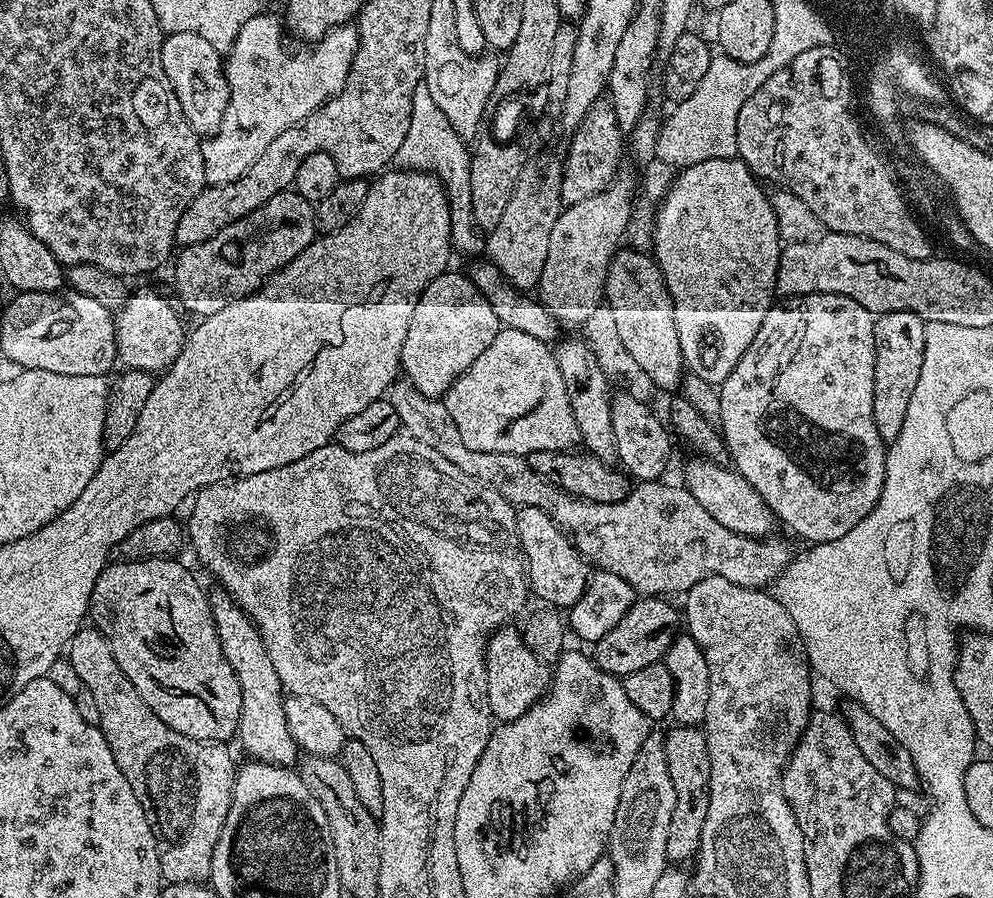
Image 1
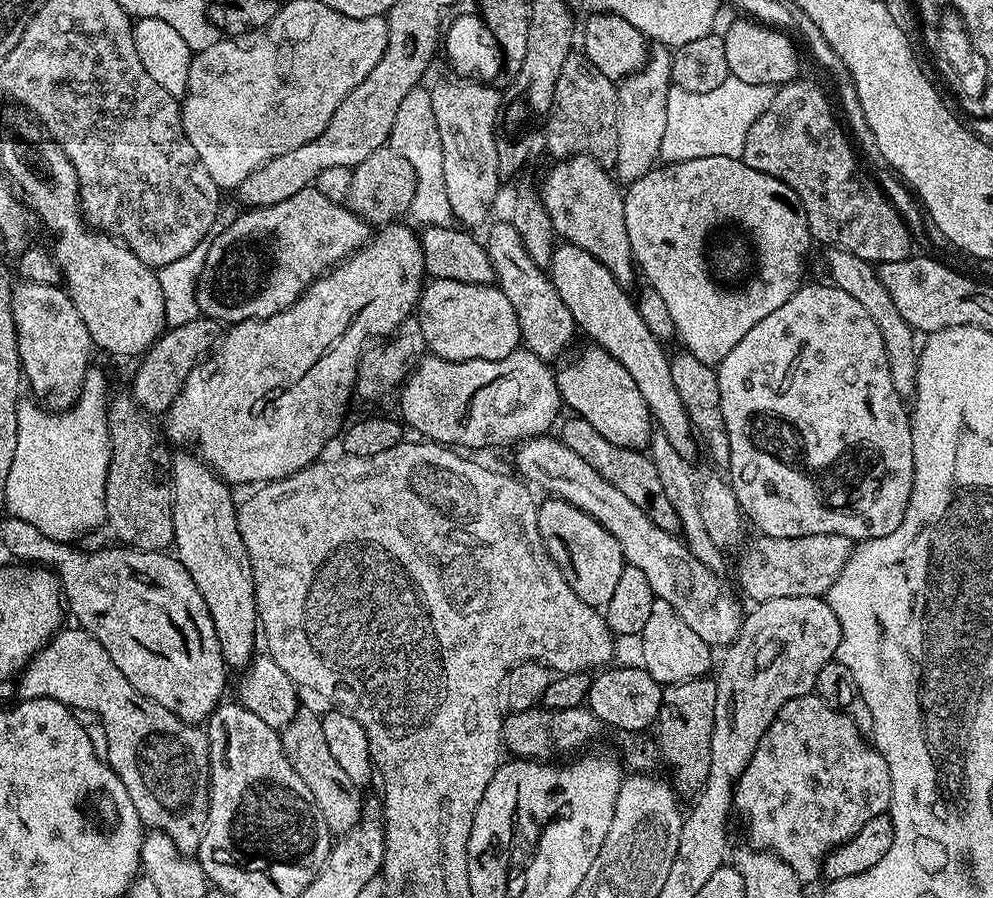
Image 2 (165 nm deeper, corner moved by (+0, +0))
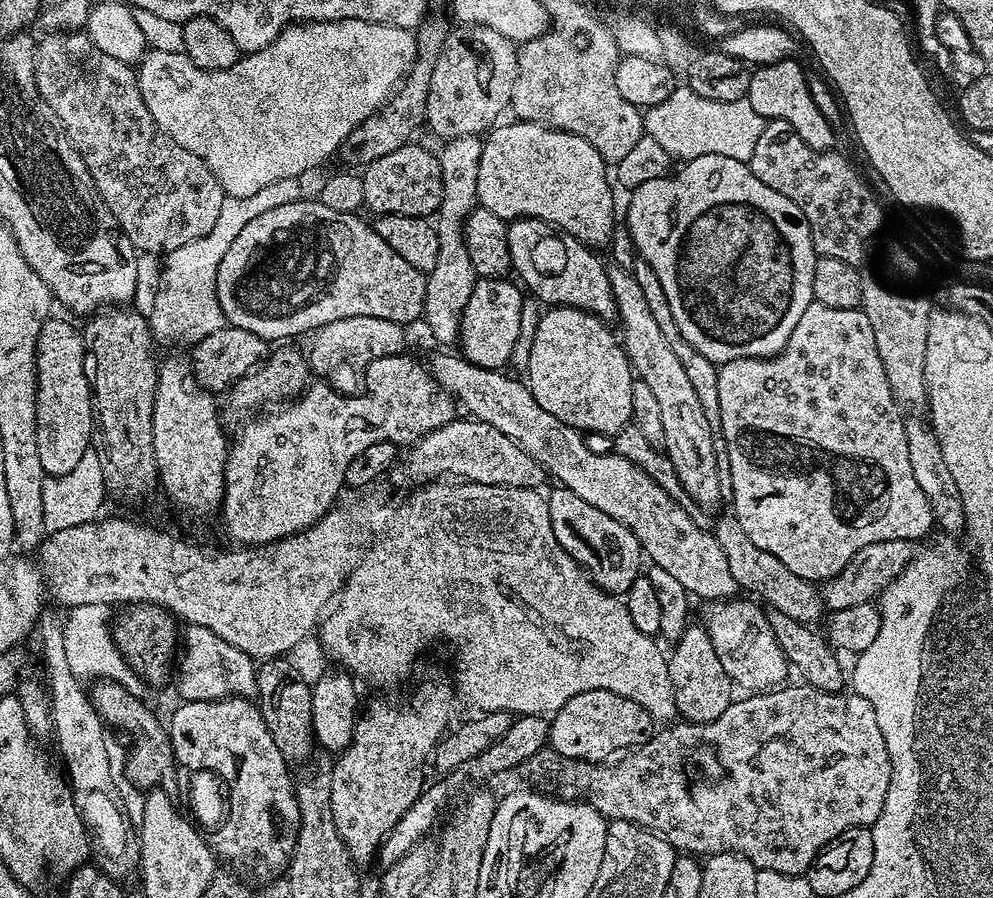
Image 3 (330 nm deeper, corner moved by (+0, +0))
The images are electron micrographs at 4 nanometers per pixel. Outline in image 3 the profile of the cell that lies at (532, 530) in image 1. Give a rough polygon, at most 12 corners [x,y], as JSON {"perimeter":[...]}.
{"perimeter":[[563,486],[546,499],[558,546],[604,592],[642,574],[638,538]]}

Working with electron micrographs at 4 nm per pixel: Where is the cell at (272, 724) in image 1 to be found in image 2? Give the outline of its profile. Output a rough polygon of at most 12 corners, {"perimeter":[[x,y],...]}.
{"perimeter":[[199,455],[172,460],[174,555],[229,669],[257,655],[237,501]]}

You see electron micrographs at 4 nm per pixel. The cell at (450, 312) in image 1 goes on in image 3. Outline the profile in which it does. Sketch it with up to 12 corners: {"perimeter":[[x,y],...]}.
{"perimeter":[[477,279],[458,348],[500,370],[518,339],[521,285]]}

